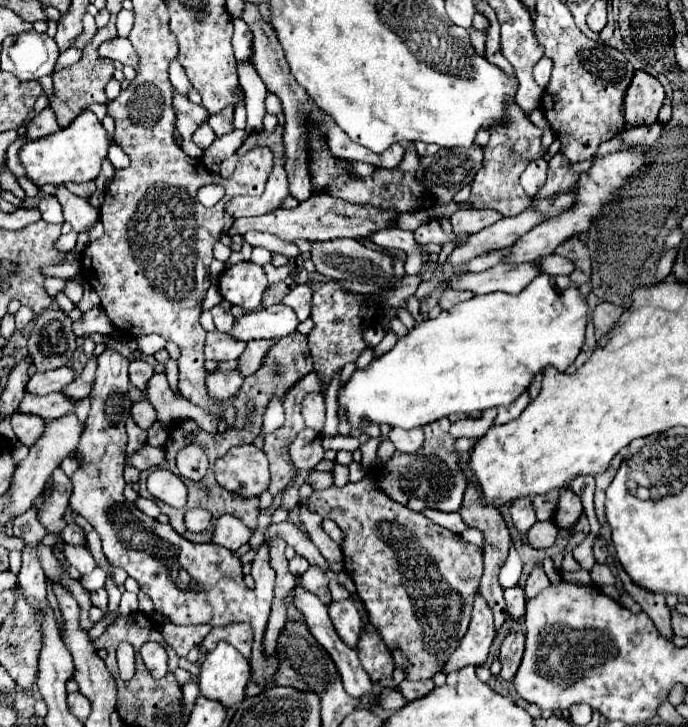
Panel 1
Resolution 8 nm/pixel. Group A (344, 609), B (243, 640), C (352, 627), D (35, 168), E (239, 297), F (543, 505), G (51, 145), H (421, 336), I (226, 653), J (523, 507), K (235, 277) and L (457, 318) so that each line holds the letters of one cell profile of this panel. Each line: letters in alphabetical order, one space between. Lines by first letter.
A C
B
D G
E K
F
H L
I
J

